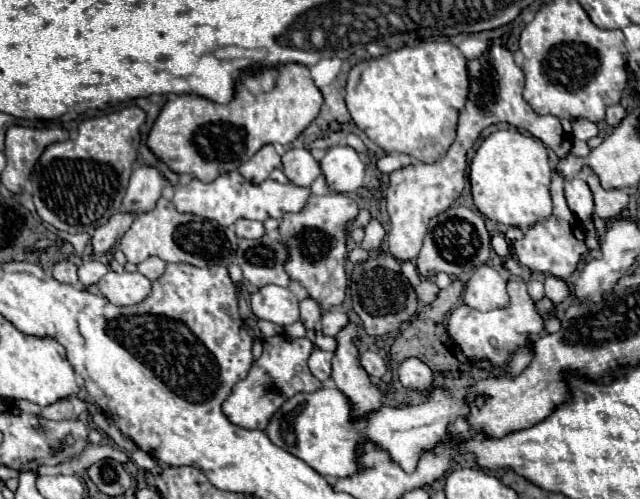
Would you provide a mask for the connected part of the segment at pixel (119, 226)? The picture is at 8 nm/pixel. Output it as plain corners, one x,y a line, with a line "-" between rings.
120,211
120,213
112,215
106,225
98,227
96,233
94,233
94,237
92,237
94,253
96,255
108,253
116,245
116,241
126,233
126,229
132,225
134,217
136,215
132,211

